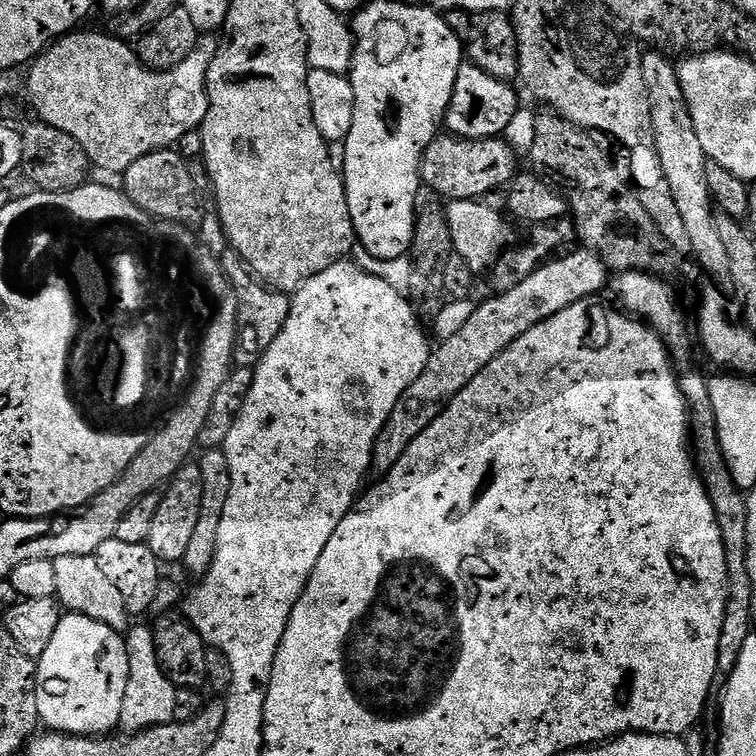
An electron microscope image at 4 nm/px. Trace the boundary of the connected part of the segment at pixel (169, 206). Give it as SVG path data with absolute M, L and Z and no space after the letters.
M163 148L157 152L138 158L122 174L122 191L146 214L157 220L169 220L171 224L197 226L204 220L200 209L200 200L196 197L196 180L188 169L188 164L172 148Z

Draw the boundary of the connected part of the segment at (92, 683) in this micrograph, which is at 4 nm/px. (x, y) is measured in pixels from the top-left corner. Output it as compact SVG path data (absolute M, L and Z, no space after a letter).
M68 612L61 615L58 630L54 630L54 638L50 638L50 646L46 646L46 654L40 656L36 670L38 714L40 715L40 724L45 729L54 732L65 732L71 736L103 736L111 733L119 725L120 715L122 714L122 698L126 698L126 682L134 670L134 664L132 664L131 658L128 657L128 644L124 639L125 637L121 633L114 631L110 626L106 626L102 622L96 622L94 618L86 618L77 612Z

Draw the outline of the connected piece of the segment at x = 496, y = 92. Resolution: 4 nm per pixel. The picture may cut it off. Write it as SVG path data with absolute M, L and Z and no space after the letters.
M461 64L443 127L462 140L495 140L503 137L510 126L510 118L514 118L514 114L522 108L512 87L509 81L494 78L477 64Z

